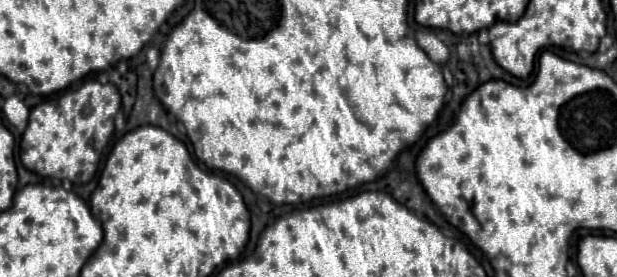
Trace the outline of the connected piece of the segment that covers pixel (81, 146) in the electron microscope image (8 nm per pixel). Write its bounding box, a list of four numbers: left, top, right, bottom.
[19,79,121,183]

